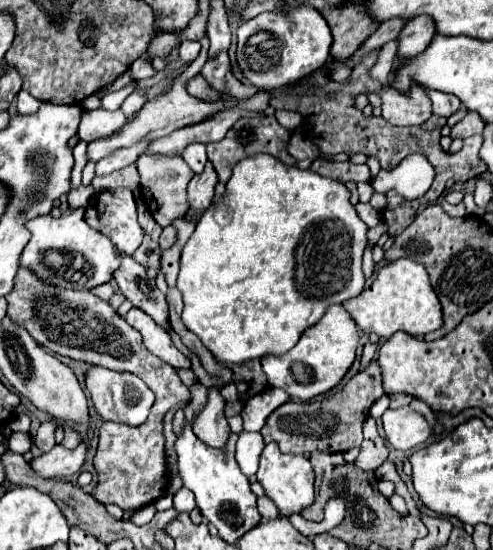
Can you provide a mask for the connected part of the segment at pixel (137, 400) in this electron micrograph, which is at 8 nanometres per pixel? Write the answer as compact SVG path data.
M90 367L84 375L84 383L86 383L86 389L92 397L96 411L102 415L104 421L140 425L146 421L150 407L154 403L154 393L146 387L146 383L142 379L138 379L132 373L110 371L106 367Z

